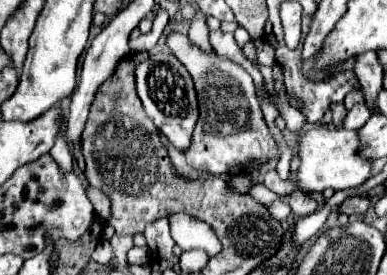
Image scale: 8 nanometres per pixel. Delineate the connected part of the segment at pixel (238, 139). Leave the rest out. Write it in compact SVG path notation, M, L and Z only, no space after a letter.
M170 33L166 45L188 69L198 91L200 119L194 129L192 145L186 151L188 165L192 169L206 171L210 177L234 177L250 175L254 167L264 167L274 161L278 145L274 143L264 123L264 115L256 101L252 77L240 65L228 59L222 59L218 55L206 55L196 45L192 45L186 35Z

